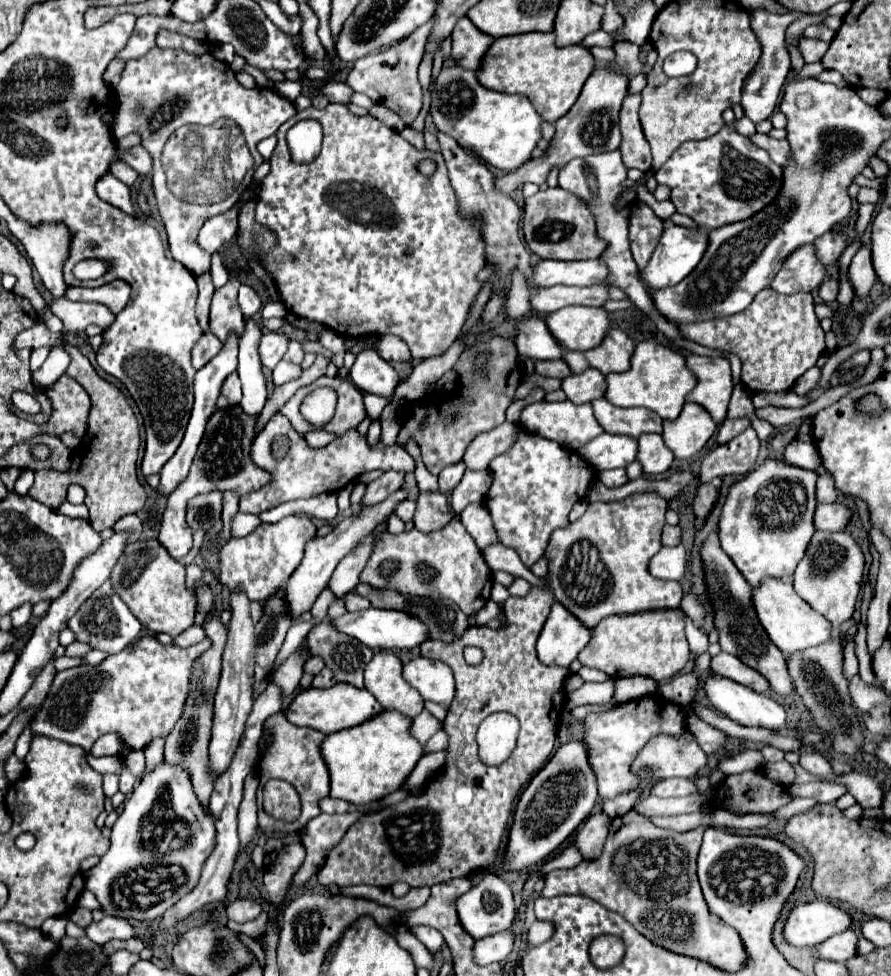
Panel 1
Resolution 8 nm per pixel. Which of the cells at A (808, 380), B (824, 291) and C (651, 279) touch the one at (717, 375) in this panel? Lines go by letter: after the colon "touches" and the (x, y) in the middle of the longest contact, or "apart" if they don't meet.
A: apart
B: apart
C: apart

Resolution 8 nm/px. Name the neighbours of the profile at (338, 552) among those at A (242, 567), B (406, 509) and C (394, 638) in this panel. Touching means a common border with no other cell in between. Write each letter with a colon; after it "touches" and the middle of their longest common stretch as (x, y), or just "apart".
A: touches (299, 563)
B: touches (396, 504)
C: apart

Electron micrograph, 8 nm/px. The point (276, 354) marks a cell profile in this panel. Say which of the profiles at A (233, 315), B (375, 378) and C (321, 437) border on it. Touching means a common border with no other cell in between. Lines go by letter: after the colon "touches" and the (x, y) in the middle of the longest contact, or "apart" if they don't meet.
A: apart
B: apart
C: apart

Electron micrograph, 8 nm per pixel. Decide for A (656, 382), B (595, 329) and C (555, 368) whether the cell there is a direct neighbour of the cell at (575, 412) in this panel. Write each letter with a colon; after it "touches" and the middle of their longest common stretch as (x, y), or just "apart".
A: apart
B: apart
C: apart

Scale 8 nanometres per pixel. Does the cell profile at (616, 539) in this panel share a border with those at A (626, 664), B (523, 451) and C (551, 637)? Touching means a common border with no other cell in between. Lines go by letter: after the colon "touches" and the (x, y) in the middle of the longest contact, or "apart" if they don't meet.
A: touches (633, 613)
B: touches (552, 534)
C: touches (573, 615)

